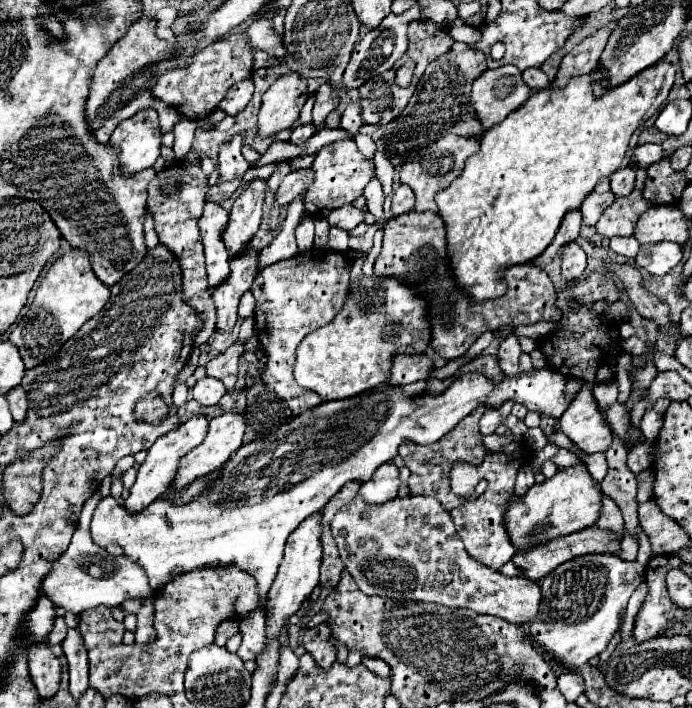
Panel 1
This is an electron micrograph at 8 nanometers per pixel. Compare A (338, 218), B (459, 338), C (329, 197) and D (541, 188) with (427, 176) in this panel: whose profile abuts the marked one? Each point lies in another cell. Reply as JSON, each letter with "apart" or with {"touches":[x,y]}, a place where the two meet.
{"A":"apart","B":{"touches":[425,211]},"C":"apart","D":{"touches":[458,176]}}

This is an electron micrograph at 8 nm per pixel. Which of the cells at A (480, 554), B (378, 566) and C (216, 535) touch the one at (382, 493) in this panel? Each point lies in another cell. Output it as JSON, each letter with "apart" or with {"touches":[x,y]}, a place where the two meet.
{"A":"apart","B":{"touches":[375,503]},"C":{"touches":[375,470]}}

